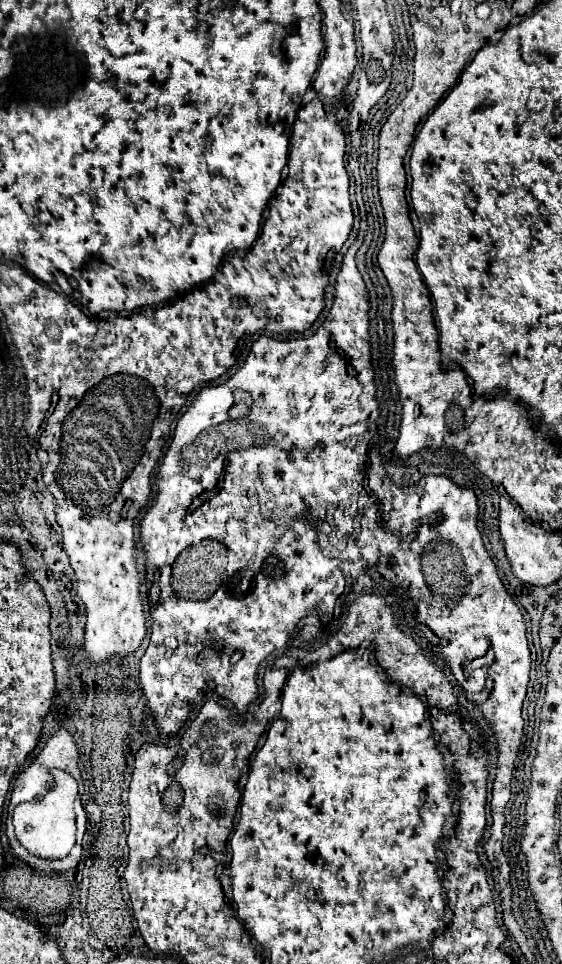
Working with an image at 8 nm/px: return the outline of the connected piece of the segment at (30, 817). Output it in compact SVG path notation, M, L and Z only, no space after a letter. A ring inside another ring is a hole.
M62 772L62 776L54 776L52 790L40 802L24 802L24 804L18 804L14 808L12 822L16 828L16 836L28 848L28 852L32 852L40 858L64 858L70 854L72 846L76 844L76 822L74 822L74 800L76 800L76 796L78 796L78 782L70 774Z

